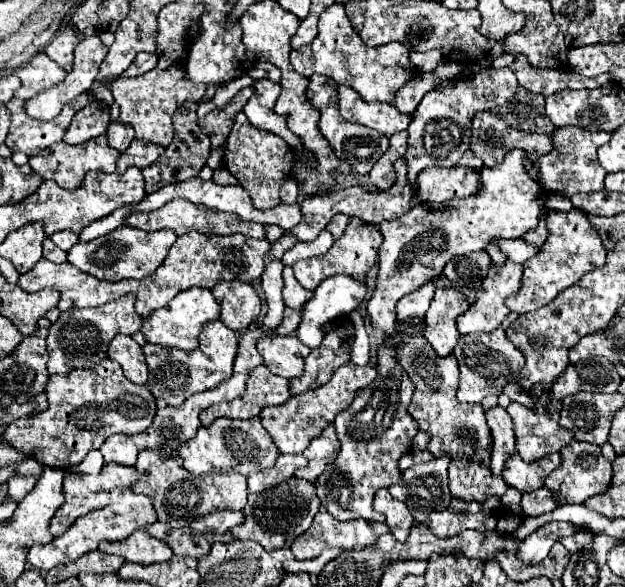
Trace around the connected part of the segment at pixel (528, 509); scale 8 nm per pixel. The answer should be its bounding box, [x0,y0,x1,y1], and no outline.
[522,488,558,516]

